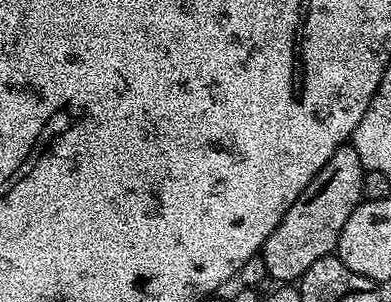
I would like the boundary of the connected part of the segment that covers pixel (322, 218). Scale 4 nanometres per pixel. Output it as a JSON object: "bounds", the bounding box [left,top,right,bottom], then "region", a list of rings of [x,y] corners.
{"bounds":[261,143,364,282],"region":[[[348,143],[333,151],[329,163],[325,163],[325,167],[321,167],[317,175],[313,175],[309,187],[305,187],[293,207],[285,211],[273,235],[265,239],[261,256],[267,268],[268,278],[272,282],[298,282],[299,278],[305,275],[305,271],[309,271],[309,267],[317,263],[317,259],[325,259],[338,250],[341,231],[349,215],[353,215],[353,211],[363,200],[364,172],[354,145]]]}

